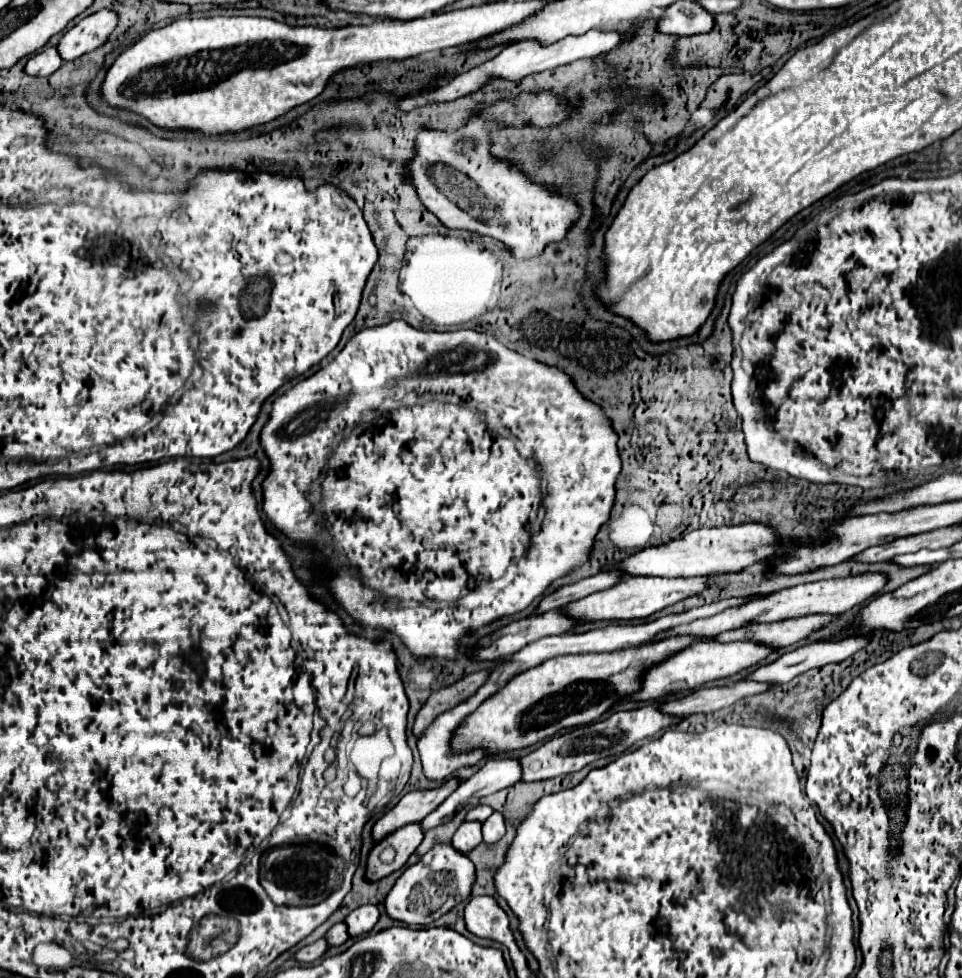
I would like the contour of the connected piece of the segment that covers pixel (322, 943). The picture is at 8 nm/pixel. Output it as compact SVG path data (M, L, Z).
M320 938L320 940L316 940L314 944L308 944L308 946L300 948L300 950L296 952L296 958L298 958L300 962L314 962L314 960L318 960L320 956L324 956L326 950L328 950L328 942L326 942L326 938Z

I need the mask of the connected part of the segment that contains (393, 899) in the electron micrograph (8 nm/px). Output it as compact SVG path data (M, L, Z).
M450 842L436 844L418 860L418 864L412 864L404 870L384 904L390 918L412 926L428 926L452 910L458 902L468 900L472 896L472 882L476 882L476 868L472 866L468 854L460 854L460 850L450 846Z

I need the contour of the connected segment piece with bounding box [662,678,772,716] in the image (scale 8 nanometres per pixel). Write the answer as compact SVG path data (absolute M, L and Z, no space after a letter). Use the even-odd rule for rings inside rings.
M738 680L728 686L706 686L698 688L690 694L686 694L680 700L670 700L662 706L664 712L676 714L676 716L688 716L688 714L698 714L698 712L714 712L726 706L732 706L734 702L754 696L760 692L770 690L772 684L768 682L752 682L752 680Z

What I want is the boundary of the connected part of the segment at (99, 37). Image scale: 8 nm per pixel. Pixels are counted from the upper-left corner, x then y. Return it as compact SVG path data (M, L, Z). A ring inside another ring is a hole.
M98 10L96 14L90 14L82 18L72 30L68 30L60 44L58 52L64 60L74 60L86 52L92 52L106 44L112 30L116 30L116 12L114 10Z

